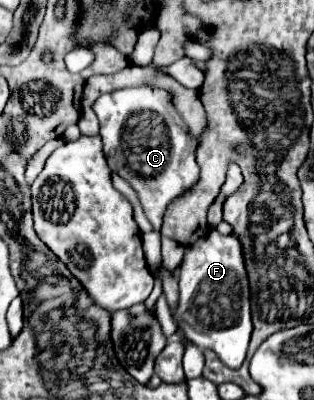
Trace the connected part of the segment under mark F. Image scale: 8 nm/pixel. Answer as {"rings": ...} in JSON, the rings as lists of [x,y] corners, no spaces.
{"rings":[[[212,229],[206,237],[188,245],[178,267],[178,283],[180,297],[174,319],[180,333],[200,349],[212,349],[224,365],[240,367],[252,333],[250,287],[240,241]]]}

